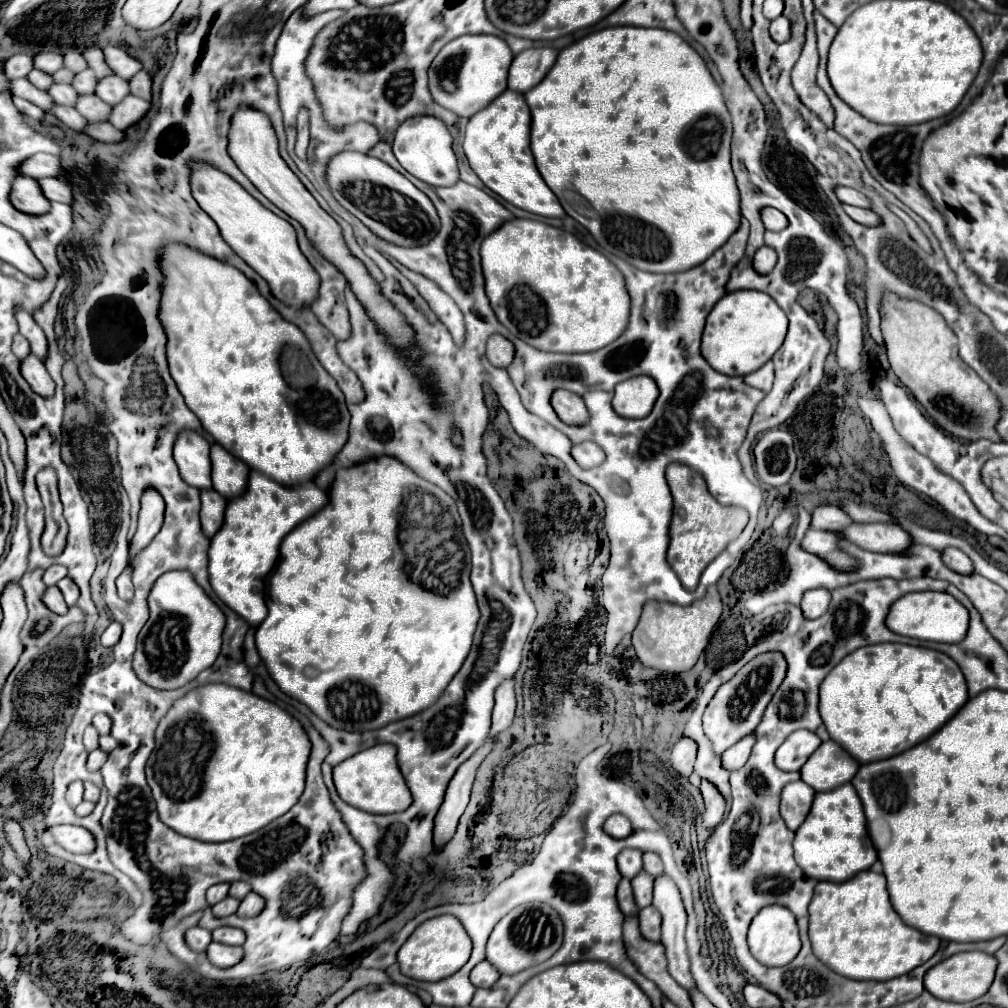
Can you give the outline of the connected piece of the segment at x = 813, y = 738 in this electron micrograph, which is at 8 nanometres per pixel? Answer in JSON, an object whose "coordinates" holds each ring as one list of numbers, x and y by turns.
{"coordinates":[[810,730,792,732,784,744,776,750,776,766,780,770,800,770,810,754,820,746,820,738]]}

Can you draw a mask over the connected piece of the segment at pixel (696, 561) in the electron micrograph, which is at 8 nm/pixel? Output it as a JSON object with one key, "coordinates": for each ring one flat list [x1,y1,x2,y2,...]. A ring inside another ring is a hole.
{"coordinates":[[670,464,666,468,666,480,674,498,674,516,670,526,670,546,668,546,668,564,680,578,686,590,694,590,698,586,698,578,702,570,726,550,726,546,740,536,744,526,748,524,748,512,736,506,718,504,700,474,682,464]]}

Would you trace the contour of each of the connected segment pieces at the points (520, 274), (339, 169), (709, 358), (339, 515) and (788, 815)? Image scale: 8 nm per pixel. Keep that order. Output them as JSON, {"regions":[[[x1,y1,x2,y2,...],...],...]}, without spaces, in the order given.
{"regions":[[[508,220,480,248,486,296,500,324,544,352,594,352,616,340,630,318,624,274,574,234,538,220]],[[342,152,340,156,334,156,328,164,328,184,332,188,334,198,342,202,352,202,354,212,350,210,358,220,364,222,364,214,372,218,376,224,366,224,376,236,400,244,400,246,416,246,424,244,440,230,440,220,436,214,436,208,428,200,424,192,420,192,406,176,390,168,378,158,372,158,368,154,360,152]],[[736,290,724,294,706,318,702,336,702,356,714,370,728,376,746,376,774,356,786,338,788,318,776,300,758,290]],[[380,456,380,460,370,460,368,464,360,464,360,468,340,472,332,484,330,502,318,512,318,516,312,516,304,524,296,526,280,546,278,564,270,578,272,596,268,598,268,616,256,630,258,654,278,688,284,694,306,704,320,720,328,722,332,728,346,732,366,732,416,716,436,704,470,652,472,636,480,618,476,596,470,584,470,558,470,548,462,534,454,500,434,484,420,480,420,476,412,474,412,470,404,468,404,464,392,460,390,456]],[[802,780,786,784,786,788,782,790,780,816,784,818,784,822,790,830,796,830,804,822,804,818,810,812,814,794,816,792,808,784,804,784]]]}

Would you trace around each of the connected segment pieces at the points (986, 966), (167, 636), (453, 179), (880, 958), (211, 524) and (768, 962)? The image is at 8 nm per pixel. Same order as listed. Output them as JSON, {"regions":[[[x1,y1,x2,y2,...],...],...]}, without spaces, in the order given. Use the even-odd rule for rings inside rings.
{"regions":[[[960,952,960,954,954,954,950,958,942,960,940,964,932,966,924,976,924,988,932,996,948,1000,948,1002,970,1002,970,1000,976,1000,988,992,988,988,994,980,996,968,998,968,998,960,992,954]],[[168,572,160,576,148,596,150,618,138,634,138,648,134,652,136,676,158,690,176,690,192,682,202,670,210,668,222,644,224,614,194,582,190,572]],[[416,116,412,120,406,120,394,140,394,154,398,162,416,178,420,178,426,184,432,186,450,186,460,180,458,174,458,162,452,152,452,136,446,128,446,124,434,116]],[[862,870,846,882,818,882,814,888,814,898,808,906,808,914,814,956,826,966,830,966,834,972,856,980,890,980,900,974,908,974,912,968,930,960,940,946,940,940,936,936,926,936,900,920,900,916,890,904,883,871,876,873,872,870]],[[202,492,202,510,200,510,200,522,202,530,208,538,212,538,224,524,224,512,226,512,226,500,216,492]],[[784,906,762,908,750,924,748,946,752,956,764,966,786,966,800,952,796,918]]]}

